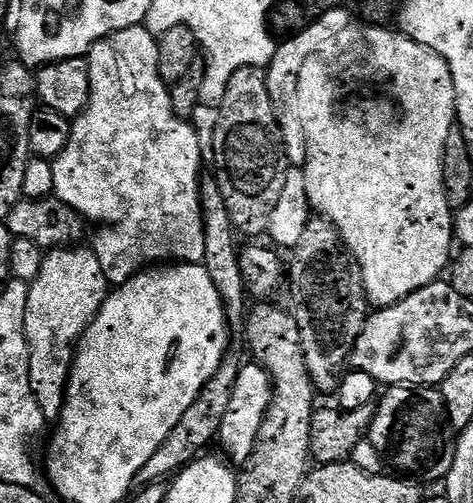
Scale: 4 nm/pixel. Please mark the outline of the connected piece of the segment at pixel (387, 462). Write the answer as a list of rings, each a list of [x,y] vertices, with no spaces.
[[[395,385],[387,388],[377,402],[368,439],[372,447],[380,451],[383,466],[403,479],[442,483],[450,474],[456,430],[450,425],[444,399],[437,388],[429,385]]]

